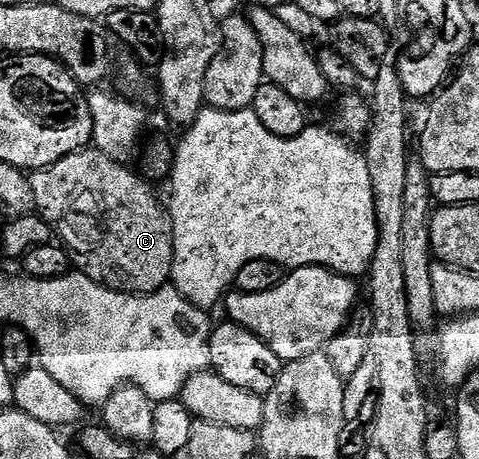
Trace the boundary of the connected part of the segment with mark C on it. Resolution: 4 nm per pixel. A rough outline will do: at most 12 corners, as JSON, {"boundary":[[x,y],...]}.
{"boundary":[[89,146],[30,179],[75,271],[149,296],[172,279],[152,184]]}

